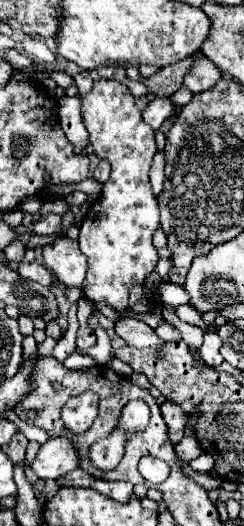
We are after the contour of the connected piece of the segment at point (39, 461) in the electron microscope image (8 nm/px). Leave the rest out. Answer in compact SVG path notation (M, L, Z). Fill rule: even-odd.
M64 436L50 438L40 446L34 462L30 464L34 474L42 480L56 480L66 472L76 468L76 452L72 450L72 442Z

